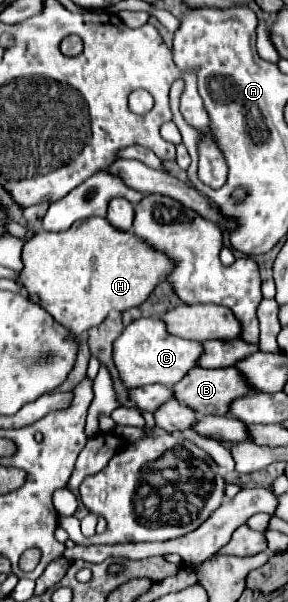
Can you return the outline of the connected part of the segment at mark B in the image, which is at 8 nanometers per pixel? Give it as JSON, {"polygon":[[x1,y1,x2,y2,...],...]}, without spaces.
{"polygon":[[194,368,188,376,184,376,174,386,176,400,184,402,186,406,194,408,198,414,218,414,226,416,230,412,230,404,236,398,254,394,256,390,248,384,248,380,242,376,238,368,222,368,222,370,206,370,206,368]]}

